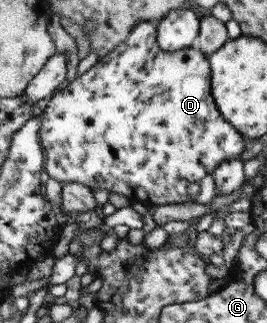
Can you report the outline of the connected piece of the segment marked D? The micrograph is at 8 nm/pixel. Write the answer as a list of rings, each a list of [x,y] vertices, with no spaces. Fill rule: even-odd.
[[[138,22],[130,28],[126,39],[122,43],[98,59],[97,63],[94,63],[88,71],[76,76],[46,103],[40,114],[38,139],[44,152],[43,169],[49,177],[62,184],[70,182],[82,183],[82,185],[88,186],[91,191],[106,189],[108,193],[122,195],[132,203],[141,202],[144,206],[156,207],[158,205],[192,202],[192,195],[188,195],[188,191],[185,190],[188,185],[198,183],[202,177],[212,173],[218,163],[222,163],[226,159],[240,158],[240,153],[242,153],[247,141],[244,141],[243,135],[236,131],[217,110],[210,93],[210,71],[207,57],[194,46],[178,49],[179,51],[174,52],[161,51],[162,49],[158,47],[155,40],[155,31],[154,22]]]

